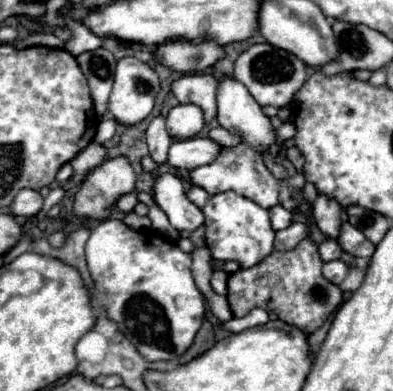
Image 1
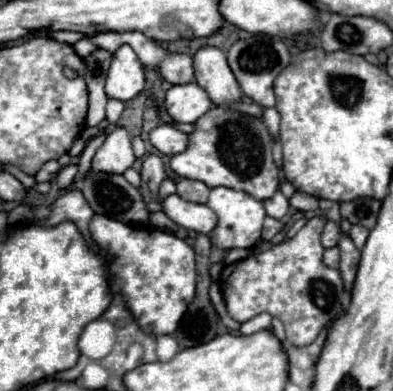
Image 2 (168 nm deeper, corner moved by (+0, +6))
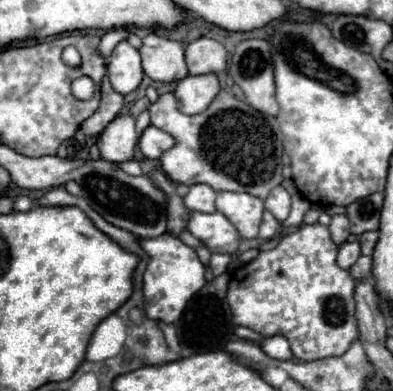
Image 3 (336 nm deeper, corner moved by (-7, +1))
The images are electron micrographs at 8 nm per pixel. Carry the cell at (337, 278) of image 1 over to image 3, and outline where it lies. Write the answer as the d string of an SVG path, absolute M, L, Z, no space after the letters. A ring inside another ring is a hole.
M356 241L356 243L342 243L340 245L340 249L338 249L338 267L342 267L342 269L350 269L354 263L356 263L356 259L360 257L360 243Z

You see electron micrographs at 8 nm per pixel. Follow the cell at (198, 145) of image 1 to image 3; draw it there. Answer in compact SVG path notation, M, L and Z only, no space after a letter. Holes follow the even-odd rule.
M146 127L138 145L144 153L144 157L148 159L160 159L160 155L164 151L168 151L168 147L172 147L172 143L176 143L176 139L172 139L172 135L168 135L166 131L160 131L158 127Z

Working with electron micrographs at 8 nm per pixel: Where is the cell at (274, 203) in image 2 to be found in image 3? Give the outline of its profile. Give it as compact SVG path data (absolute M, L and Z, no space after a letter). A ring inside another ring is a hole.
M282 185L274 187L272 193L268 195L268 199L264 201L264 205L282 223L290 215L290 193Z

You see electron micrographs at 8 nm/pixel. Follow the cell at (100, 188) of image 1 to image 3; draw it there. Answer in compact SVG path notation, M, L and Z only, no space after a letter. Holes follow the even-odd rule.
M118 115L114 121L106 125L96 143L102 159L108 159L116 165L134 159L134 149L138 143L134 121L136 119L132 115Z

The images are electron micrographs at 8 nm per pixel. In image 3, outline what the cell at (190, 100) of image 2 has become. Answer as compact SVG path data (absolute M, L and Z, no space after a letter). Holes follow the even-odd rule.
M188 75L178 83L174 95L180 103L180 111L186 115L198 115L208 103L212 103L218 91L220 79L216 75Z

